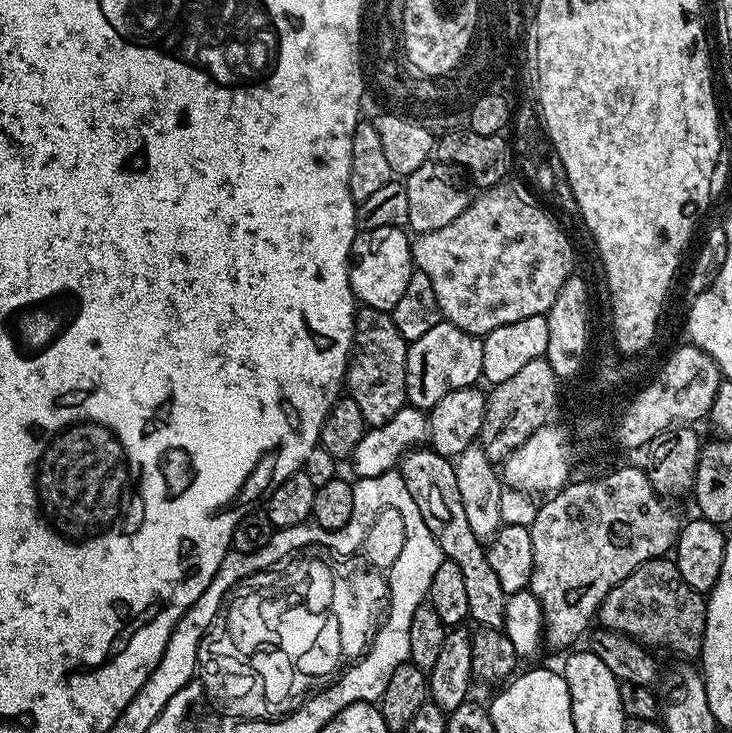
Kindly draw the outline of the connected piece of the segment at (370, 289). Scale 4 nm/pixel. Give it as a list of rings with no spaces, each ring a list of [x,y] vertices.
[[[390,226],[361,231],[352,243],[352,256],[354,259],[348,265],[348,277],[353,296],[363,307],[391,312],[394,306],[398,306],[414,271],[409,233],[404,228]]]

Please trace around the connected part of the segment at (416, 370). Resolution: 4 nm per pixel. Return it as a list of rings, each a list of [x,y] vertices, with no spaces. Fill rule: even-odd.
[[[441,322],[422,338],[411,341],[406,358],[407,403],[414,408],[431,410],[450,390],[462,390],[477,383],[482,376],[483,339],[462,331],[458,326]]]

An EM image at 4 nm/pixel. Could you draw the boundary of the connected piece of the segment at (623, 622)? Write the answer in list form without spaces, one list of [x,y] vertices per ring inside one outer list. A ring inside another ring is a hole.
[[[657,558],[642,562],[613,586],[600,604],[598,620],[603,627],[623,633],[649,649],[669,648],[676,656],[696,658],[706,630],[707,609],[705,597],[682,582],[675,559]]]

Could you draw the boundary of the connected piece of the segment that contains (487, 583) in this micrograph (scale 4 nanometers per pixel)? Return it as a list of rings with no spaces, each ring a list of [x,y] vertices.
[[[417,446],[400,459],[398,471],[406,482],[406,490],[410,490],[410,498],[414,498],[414,506],[418,506],[422,514],[422,522],[426,522],[430,534],[434,534],[434,542],[438,542],[438,546],[444,552],[444,559],[454,562],[458,565],[458,570],[462,570],[462,583],[466,586],[466,606],[469,617],[473,621],[476,619],[475,623],[479,627],[503,629],[506,593],[502,590],[502,585],[490,566],[485,545],[478,538],[474,538],[474,530],[470,530],[466,509],[462,507],[462,493],[458,491],[455,463],[449,457],[439,456],[437,452],[432,451],[431,447]]]

